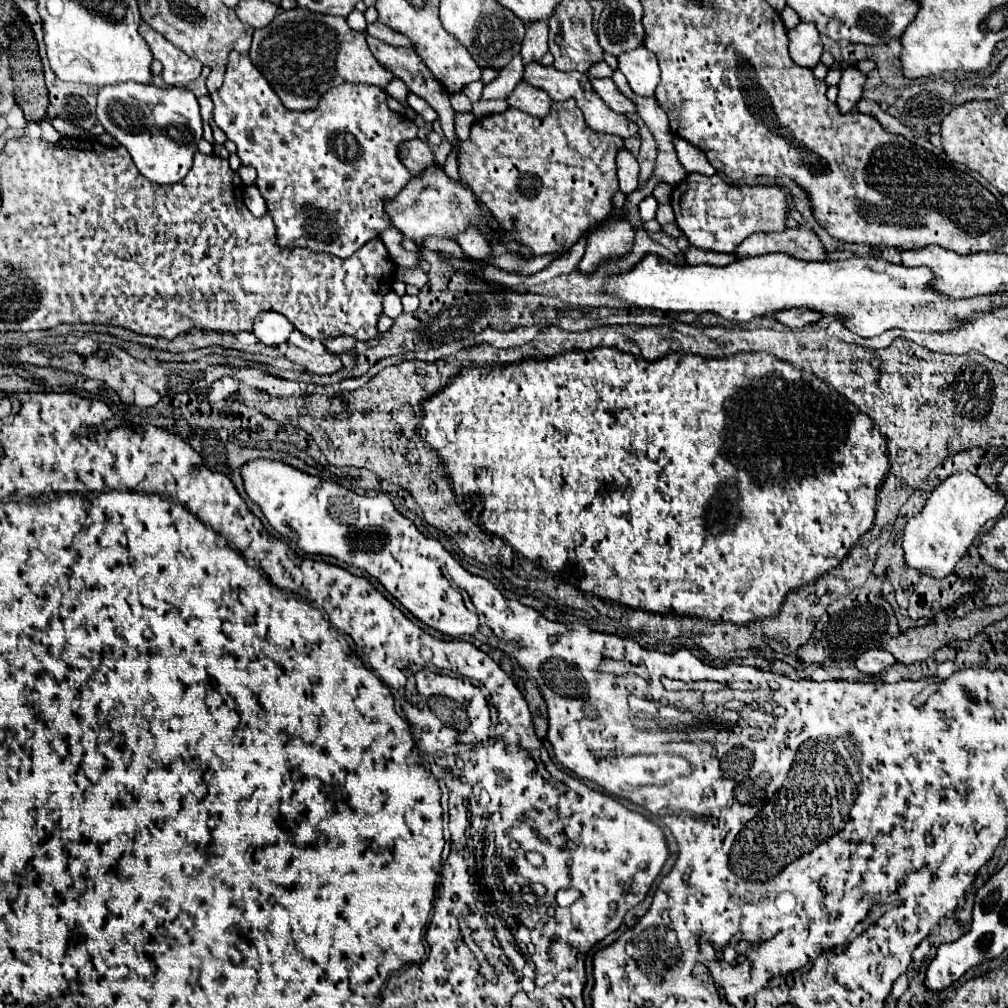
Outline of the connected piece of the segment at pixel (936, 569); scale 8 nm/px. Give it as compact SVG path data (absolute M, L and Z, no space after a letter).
M969 471L953 473L933 489L921 513L907 521L903 529L903 551L907 565L939 579L949 575L977 537L979 529L989 519L997 519L1003 507L1005 495L987 487L981 477Z

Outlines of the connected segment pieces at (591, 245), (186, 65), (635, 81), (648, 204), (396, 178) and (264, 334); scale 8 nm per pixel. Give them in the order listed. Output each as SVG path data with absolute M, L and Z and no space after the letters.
M627 219L601 226L587 237L585 255L579 261L579 269L589 273L599 265L599 261L623 257L631 251L631 243L633 229Z
M141 23L139 33L147 41L153 59L161 61L163 65L161 75L167 85L187 85L189 81L199 77L203 65L197 59L189 57L183 49L175 47L171 41L167 41L161 33L151 29L147 23Z
M637 47L635 51L619 55L617 61L635 95L639 97L655 95L655 87L659 85L659 65L657 57L651 51L647 51L645 47Z
M647 195L641 203L639 203L639 217L641 217L642 222L648 222L651 219L655 219L655 211L657 211L659 203L653 195Z
M231 51L225 81L211 99L215 103L215 125L237 145L241 163L257 171L255 183L267 201L267 211L275 223L275 243L281 249L303 247L347 259L367 241L391 227L391 219L384 209L385 201L391 201L412 178L407 167L399 163L397 149L399 143L417 137L417 127L411 119L401 117L387 107L383 89L347 83L335 87L335 91L327 91L315 111L289 111L283 107L267 79L253 67L251 59Z
M263 311L255 319L255 327L253 327L253 333L257 335L257 339L265 345L279 345L287 341L291 331L293 331L293 325L289 323L289 319L285 315L279 315L277 311Z

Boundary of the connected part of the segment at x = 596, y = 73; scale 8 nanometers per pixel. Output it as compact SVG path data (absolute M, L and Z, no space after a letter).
M599 61L599 63L595 63L595 65L591 65L591 67L589 67L587 75L595 77L595 79L601 79L601 77L611 77L611 67L609 67L605 61Z

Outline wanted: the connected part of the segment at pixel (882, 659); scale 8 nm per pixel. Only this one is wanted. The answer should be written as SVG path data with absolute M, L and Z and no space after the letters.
M869 649L857 657L857 669L861 673L867 673L867 675L877 675L893 663L895 663L893 655L883 651L883 649Z

